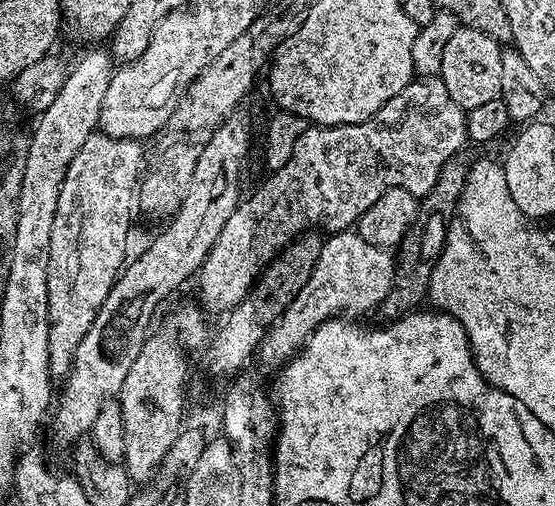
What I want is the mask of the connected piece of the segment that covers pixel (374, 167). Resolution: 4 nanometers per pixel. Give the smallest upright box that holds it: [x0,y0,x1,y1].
[279,78,466,233]

